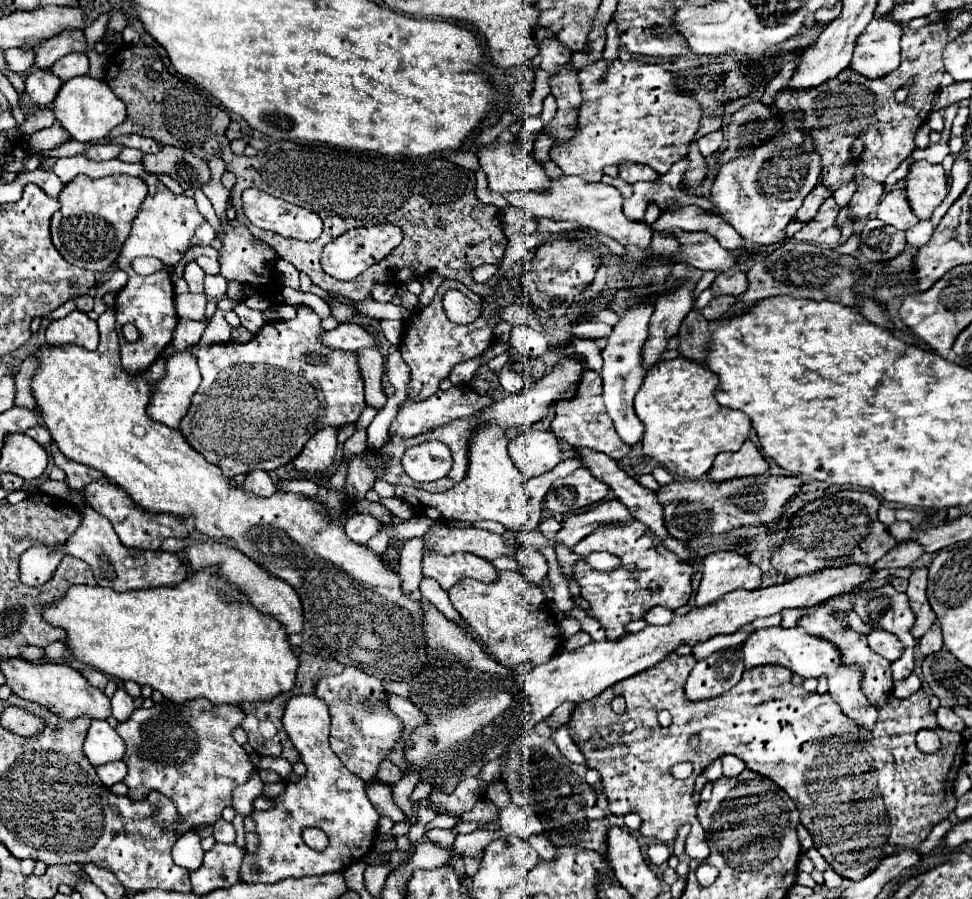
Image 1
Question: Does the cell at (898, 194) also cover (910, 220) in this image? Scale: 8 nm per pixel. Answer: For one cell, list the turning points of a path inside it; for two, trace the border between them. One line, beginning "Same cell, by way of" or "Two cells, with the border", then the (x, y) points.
Same cell, by way of (902, 207)

